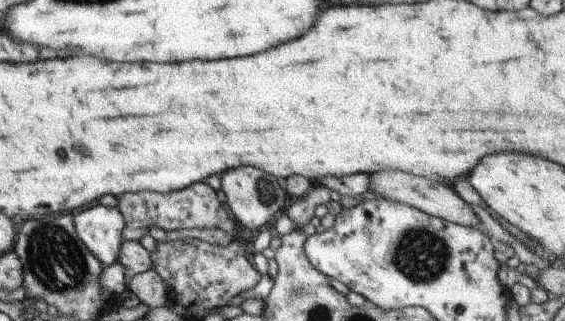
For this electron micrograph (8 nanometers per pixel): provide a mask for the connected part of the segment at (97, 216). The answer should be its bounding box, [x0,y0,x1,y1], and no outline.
[72,204,124,266]

